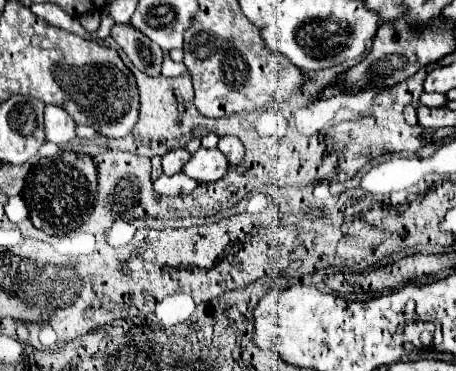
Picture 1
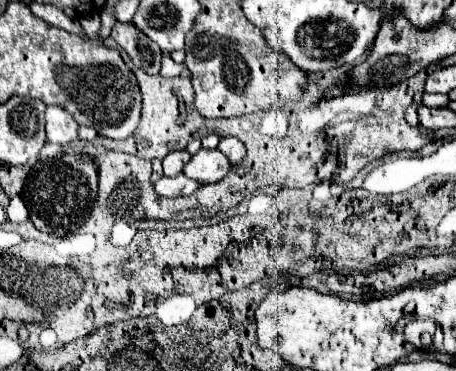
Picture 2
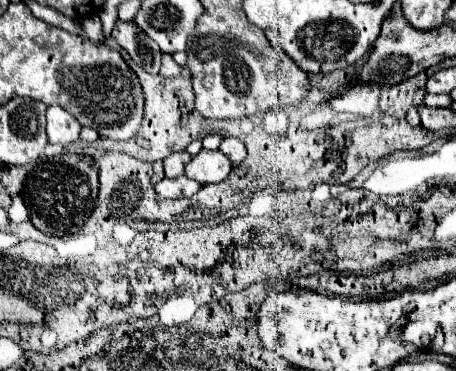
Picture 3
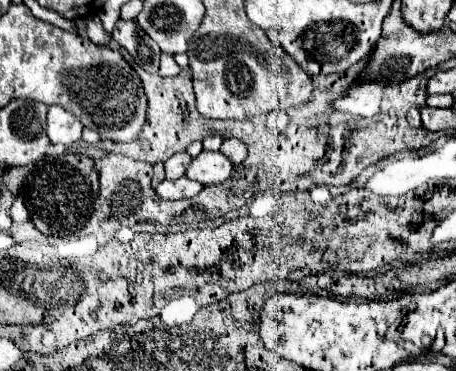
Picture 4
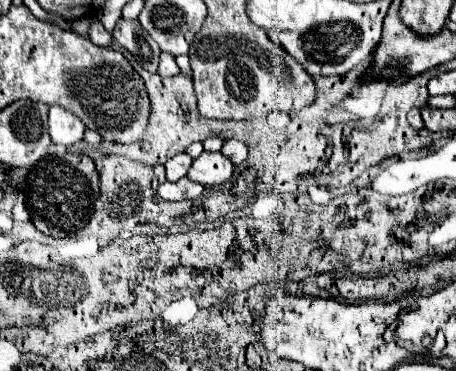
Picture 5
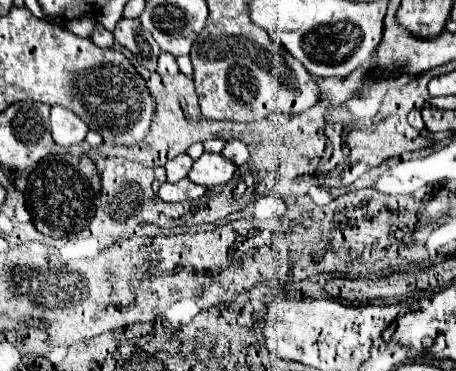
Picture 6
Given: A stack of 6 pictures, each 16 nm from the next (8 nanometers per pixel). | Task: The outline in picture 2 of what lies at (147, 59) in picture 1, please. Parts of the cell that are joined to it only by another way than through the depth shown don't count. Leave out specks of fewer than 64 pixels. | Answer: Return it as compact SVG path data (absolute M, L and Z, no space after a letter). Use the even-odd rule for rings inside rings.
M116 22L116 26L112 28L112 38L118 42L120 48L128 52L128 56L138 68L142 68L148 74L160 72L162 50L132 22Z

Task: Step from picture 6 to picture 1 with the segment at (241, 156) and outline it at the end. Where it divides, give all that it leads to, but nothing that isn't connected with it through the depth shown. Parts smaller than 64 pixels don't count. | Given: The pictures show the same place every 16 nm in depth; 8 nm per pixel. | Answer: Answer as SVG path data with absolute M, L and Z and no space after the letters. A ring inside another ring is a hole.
M222 136L220 142L218 142L218 150L228 158L228 162L232 166L240 164L242 158L244 158L244 152L246 152L244 144L238 138L234 138L234 136Z

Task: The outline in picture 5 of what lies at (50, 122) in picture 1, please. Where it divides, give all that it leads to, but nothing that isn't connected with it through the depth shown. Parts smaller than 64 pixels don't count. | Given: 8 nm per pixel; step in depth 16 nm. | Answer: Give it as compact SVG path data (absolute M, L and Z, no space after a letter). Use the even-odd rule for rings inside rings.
M60 106L50 108L50 136L54 144L72 146L84 140L84 132L86 132L86 124L76 114Z

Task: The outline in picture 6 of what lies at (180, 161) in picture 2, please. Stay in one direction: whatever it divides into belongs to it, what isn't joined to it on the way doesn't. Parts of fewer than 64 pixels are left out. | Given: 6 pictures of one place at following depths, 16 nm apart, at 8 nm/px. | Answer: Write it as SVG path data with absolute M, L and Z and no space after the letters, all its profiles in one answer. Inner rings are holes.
M188 154L176 156L176 160L170 160L170 162L166 164L168 182L178 182L178 180L186 178L188 172L190 172L190 168L192 168L192 164L194 164L194 160L192 160Z

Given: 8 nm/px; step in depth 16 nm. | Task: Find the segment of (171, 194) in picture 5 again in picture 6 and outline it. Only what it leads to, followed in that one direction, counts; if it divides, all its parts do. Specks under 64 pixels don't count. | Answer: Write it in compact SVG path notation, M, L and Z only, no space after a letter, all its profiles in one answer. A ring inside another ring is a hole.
M188 178L180 180L178 184L164 184L160 186L160 192L158 196L164 200L164 202L186 202L186 200L198 200L202 198L204 194L208 192L208 188L204 186L198 186L198 184L192 184Z

